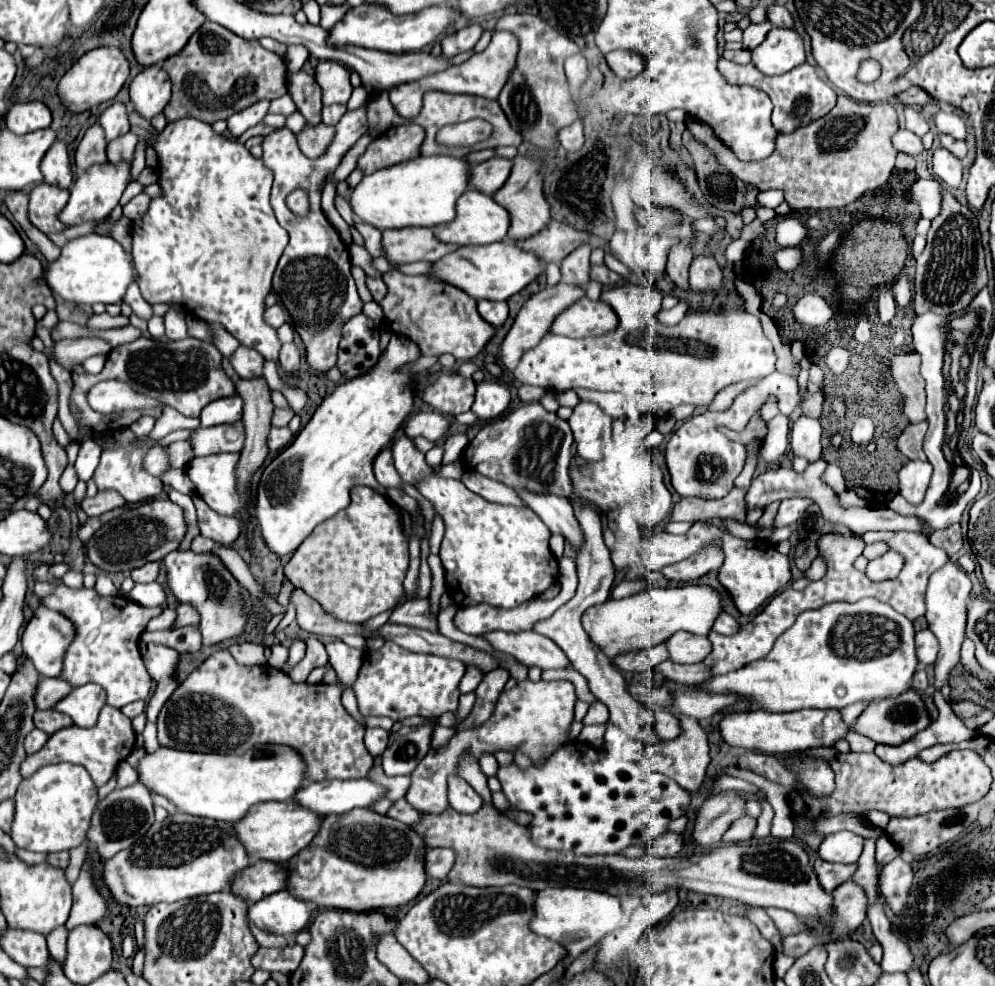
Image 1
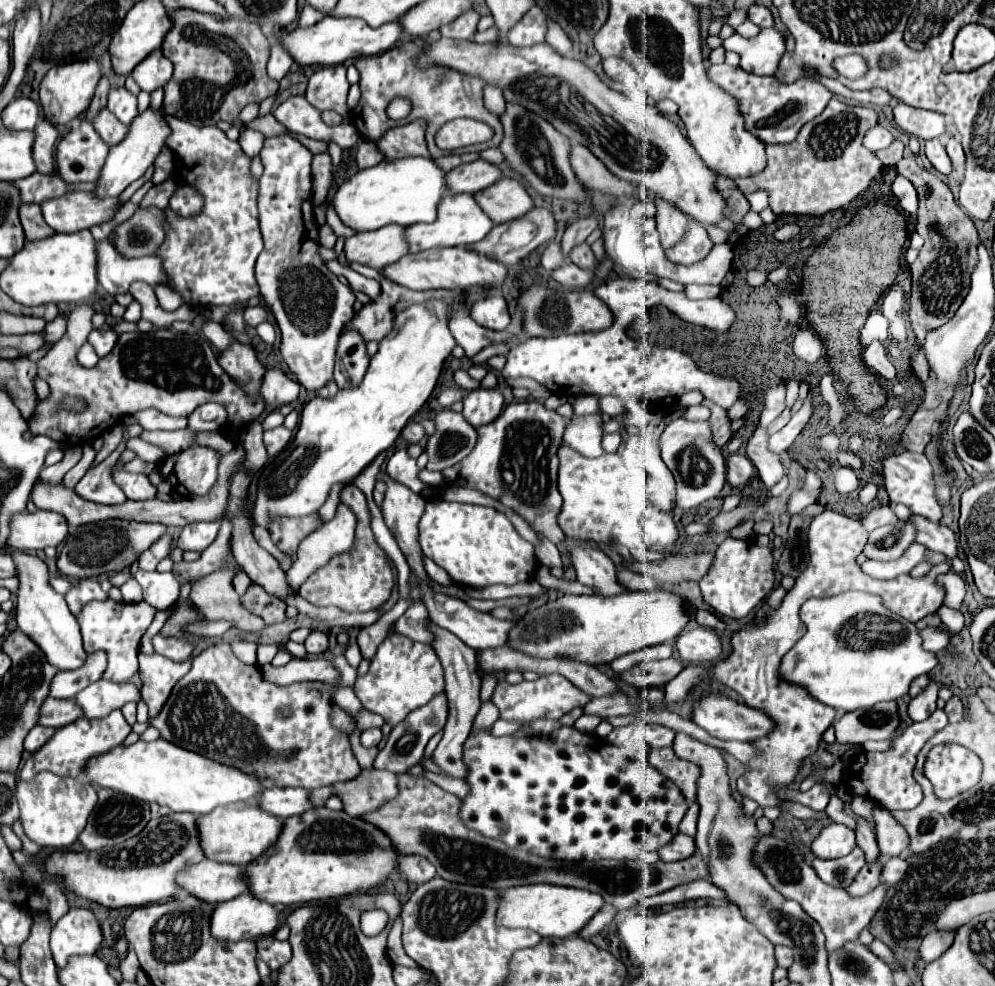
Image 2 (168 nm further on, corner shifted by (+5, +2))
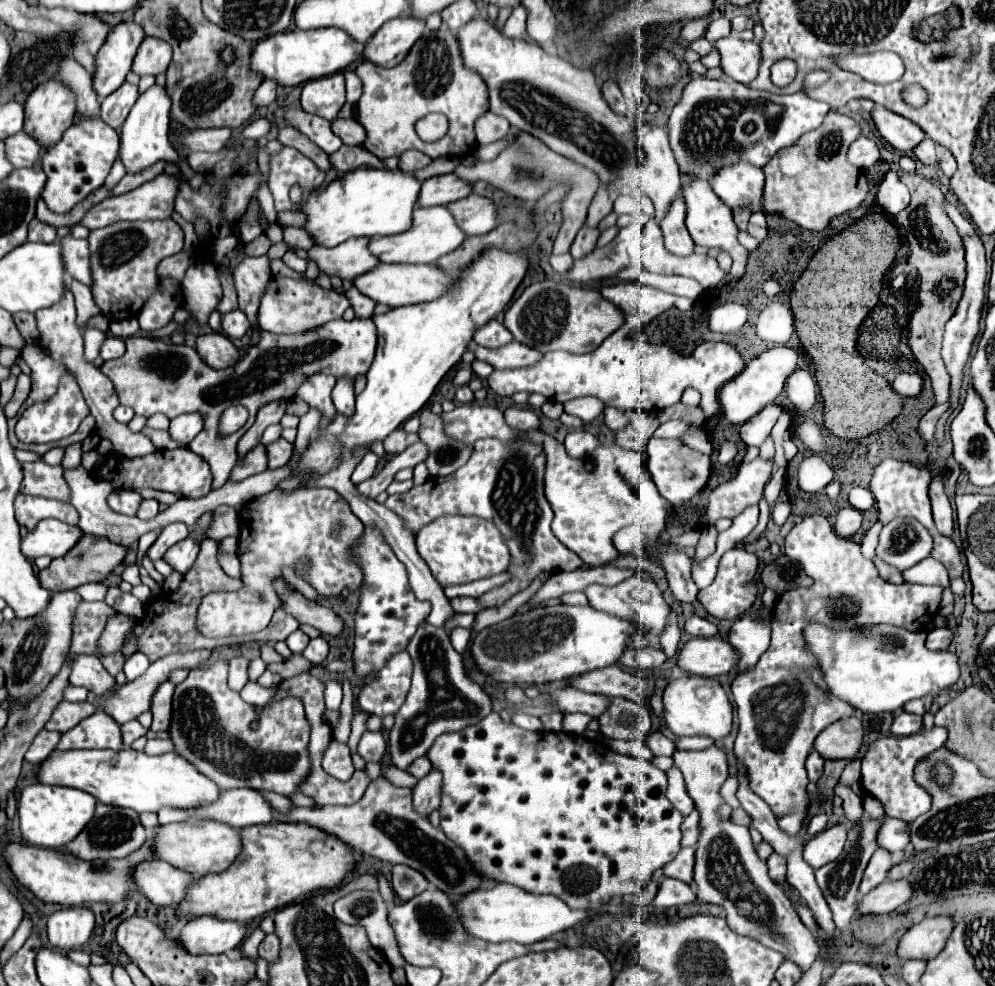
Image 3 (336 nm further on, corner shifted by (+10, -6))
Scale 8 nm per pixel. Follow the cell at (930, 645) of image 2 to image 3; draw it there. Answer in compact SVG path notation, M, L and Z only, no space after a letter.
M938 627L938 629L932 629L928 633L928 639L926 639L926 647L932 649L932 651L944 651L948 649L950 641L952 641L952 631L948 627Z

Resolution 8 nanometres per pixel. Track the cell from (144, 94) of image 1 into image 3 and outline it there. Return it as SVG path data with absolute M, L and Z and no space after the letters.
M146 37L140 45L140 51L134 57L134 65L132 71L140 77L144 75L160 75L168 69L172 59L172 49L166 41L154 39L154 37Z

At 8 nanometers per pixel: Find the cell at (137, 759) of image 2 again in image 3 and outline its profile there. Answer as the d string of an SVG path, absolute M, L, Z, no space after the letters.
M130 747L122 751L102 749L102 751L54 751L48 761L38 767L40 783L74 787L90 793L102 803L114 807L128 807L138 813L158 811L160 807L192 809L204 803L214 803L220 797L220 787L212 783L206 775L196 771L186 759L176 753L146 755Z

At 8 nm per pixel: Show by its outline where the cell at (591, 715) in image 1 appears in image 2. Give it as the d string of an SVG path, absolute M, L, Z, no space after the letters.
M581 715L577 721L575 721L575 727L579 729L579 731L585 731L585 733L593 733L595 731L595 727L601 723L601 719L599 717L595 717L595 715Z

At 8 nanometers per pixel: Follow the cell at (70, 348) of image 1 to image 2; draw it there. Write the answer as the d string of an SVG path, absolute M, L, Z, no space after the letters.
M103 329L103 331L91 331L89 333L89 343L95 347L99 357L105 357L117 343L117 333L113 329Z

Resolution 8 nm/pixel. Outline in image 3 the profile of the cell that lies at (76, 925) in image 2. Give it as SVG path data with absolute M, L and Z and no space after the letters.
M86 907L56 911L48 917L48 945L56 951L80 949L92 935L94 913Z

